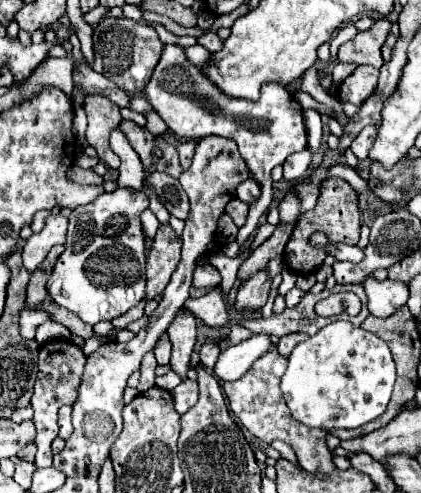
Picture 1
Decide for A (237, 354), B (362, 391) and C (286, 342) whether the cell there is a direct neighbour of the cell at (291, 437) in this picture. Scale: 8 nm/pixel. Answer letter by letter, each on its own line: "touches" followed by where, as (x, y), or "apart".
A: touches (249, 367)
B: touches (289, 408)
C: touches (280, 352)

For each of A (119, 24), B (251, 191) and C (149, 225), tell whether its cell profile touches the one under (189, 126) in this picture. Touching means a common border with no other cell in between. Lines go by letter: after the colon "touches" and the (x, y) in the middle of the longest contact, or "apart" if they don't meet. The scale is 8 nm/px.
A: touches (153, 70)
B: touches (259, 189)
C: apart

